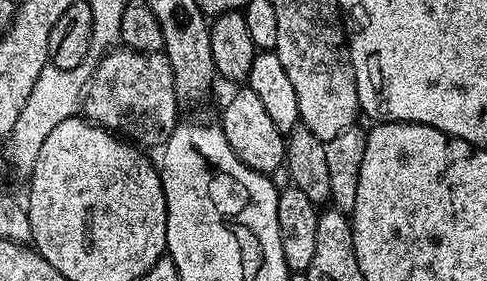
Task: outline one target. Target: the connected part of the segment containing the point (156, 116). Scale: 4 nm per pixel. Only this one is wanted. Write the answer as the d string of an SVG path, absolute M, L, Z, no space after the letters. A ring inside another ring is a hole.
M117 46L98 63L83 93L83 116L102 128L140 146L160 149L177 129L179 101L171 62L164 51L137 52Z

